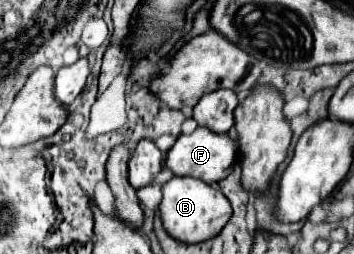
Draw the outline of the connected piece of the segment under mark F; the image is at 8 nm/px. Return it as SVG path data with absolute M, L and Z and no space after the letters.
M198 126L192 134L178 136L176 144L170 148L166 156L166 166L176 176L192 176L192 178L204 180L206 184L214 184L228 176L230 166L236 160L236 154L238 154L238 144L228 134L218 134L206 126Z

